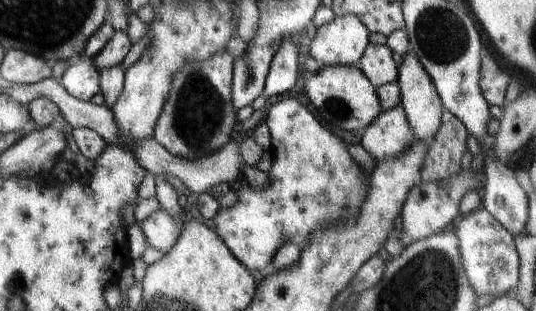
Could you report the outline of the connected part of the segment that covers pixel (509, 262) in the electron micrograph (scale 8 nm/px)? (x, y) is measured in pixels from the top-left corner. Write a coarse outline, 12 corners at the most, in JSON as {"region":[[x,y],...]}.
{"region":[[484,207],[451,227],[476,295],[519,284],[513,235]]}

